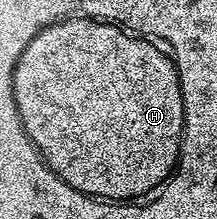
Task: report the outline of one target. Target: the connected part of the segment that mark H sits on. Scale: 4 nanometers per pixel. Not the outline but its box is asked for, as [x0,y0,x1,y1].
[21,16,183,203]

